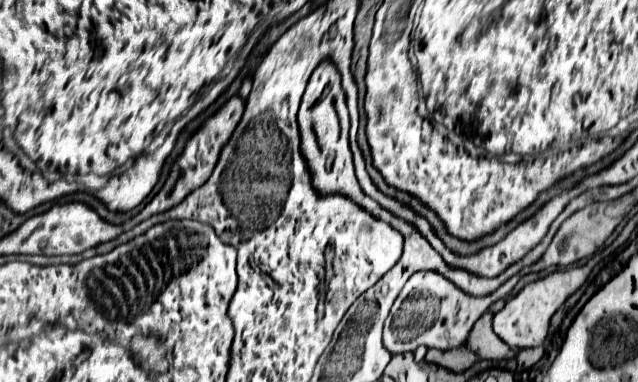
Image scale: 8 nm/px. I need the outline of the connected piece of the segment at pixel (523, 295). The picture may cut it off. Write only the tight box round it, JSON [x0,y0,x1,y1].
[494,257,596,348]

